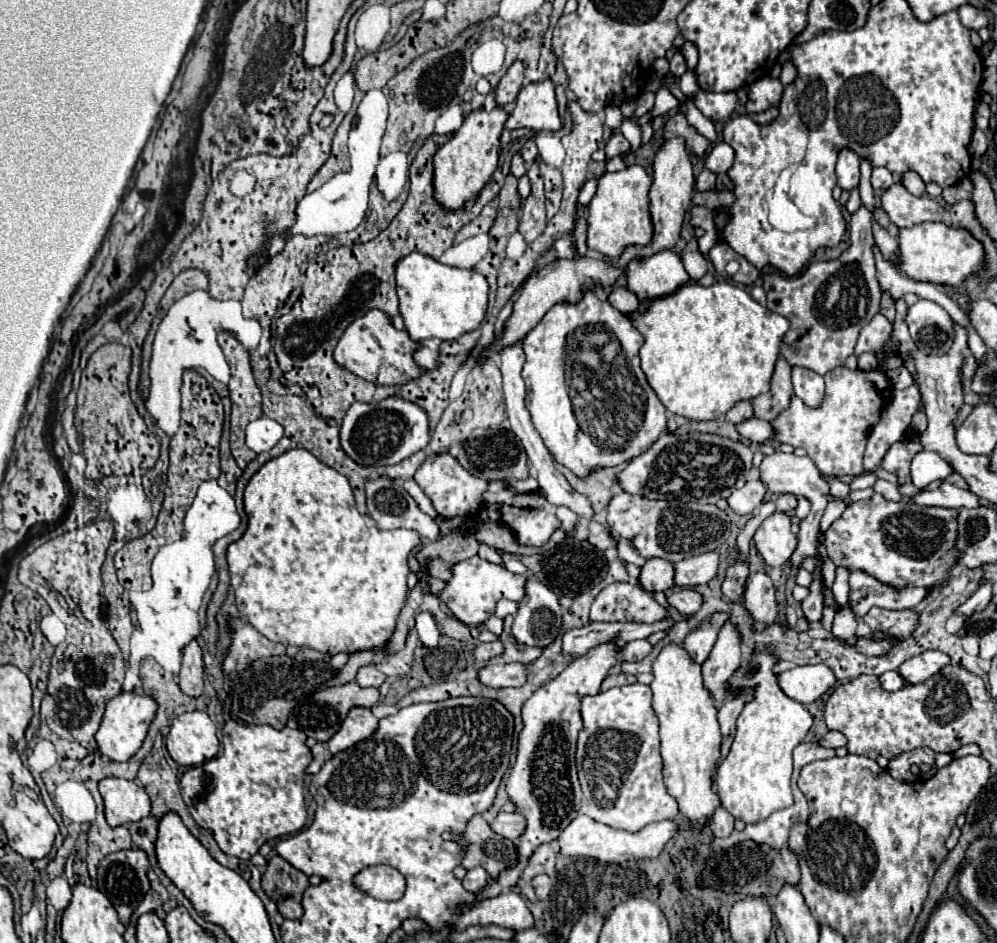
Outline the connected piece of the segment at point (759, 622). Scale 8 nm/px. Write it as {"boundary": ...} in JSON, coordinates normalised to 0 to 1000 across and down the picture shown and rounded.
{"boundary":[[[759,607],[751,613],[747,621],[747,634],[745,634],[747,647],[755,655],[755,668],[763,670],[779,657],[779,638],[777,638],[777,624],[773,613],[767,607]]]}

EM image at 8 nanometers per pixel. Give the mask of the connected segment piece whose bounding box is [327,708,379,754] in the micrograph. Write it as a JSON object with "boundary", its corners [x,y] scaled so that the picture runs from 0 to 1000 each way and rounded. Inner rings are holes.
{"boundary":[[[354,751],[342,768],[340,776],[328,787],[330,797],[340,800],[342,795],[348,795],[354,789],[370,783],[378,774],[378,766],[380,764],[372,757],[370,751]]]}

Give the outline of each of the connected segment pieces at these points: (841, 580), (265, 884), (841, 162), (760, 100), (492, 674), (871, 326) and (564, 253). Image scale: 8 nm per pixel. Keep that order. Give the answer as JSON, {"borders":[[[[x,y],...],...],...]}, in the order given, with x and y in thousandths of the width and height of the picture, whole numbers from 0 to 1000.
{"borders":[[[[840,600],[840,609],[834,626],[838,630],[842,645],[852,643],[852,604],[848,604],[848,600]]],[[[274,908],[268,914],[268,923],[262,931],[264,946],[278,959],[284,973],[302,973],[302,954],[308,940],[310,931],[282,908]]],[[[846,157],[842,161],[842,170],[840,170],[840,195],[846,201],[856,201],[862,195],[862,172],[864,172],[864,168],[856,159]]],[[[771,81],[761,83],[751,91],[751,104],[747,108],[749,119],[767,119],[773,112],[781,112],[785,100],[785,89],[781,85],[775,85]]],[[[486,704],[478,713],[482,725],[490,730],[511,730],[511,727],[525,727],[529,721],[529,708],[523,704]]],[[[880,333],[862,354],[862,361],[860,361],[860,367],[858,367],[858,378],[866,375],[866,373],[878,373],[878,371],[884,371],[886,365],[892,361],[896,352],[896,346],[894,341],[886,335],[886,333]]],[[[571,248],[557,255],[555,265],[557,265],[557,274],[577,274],[577,265],[575,265],[575,257],[571,255]]]]}

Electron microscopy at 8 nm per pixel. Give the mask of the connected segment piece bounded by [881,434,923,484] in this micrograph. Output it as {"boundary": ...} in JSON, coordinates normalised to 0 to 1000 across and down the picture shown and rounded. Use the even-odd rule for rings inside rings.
{"boundary":[[[922,460],[916,462],[906,462],[902,469],[898,469],[890,481],[884,488],[884,496],[898,503],[900,505],[900,513],[912,513],[914,511],[914,503],[912,503],[912,494],[918,481],[922,481],[926,477]]]}

